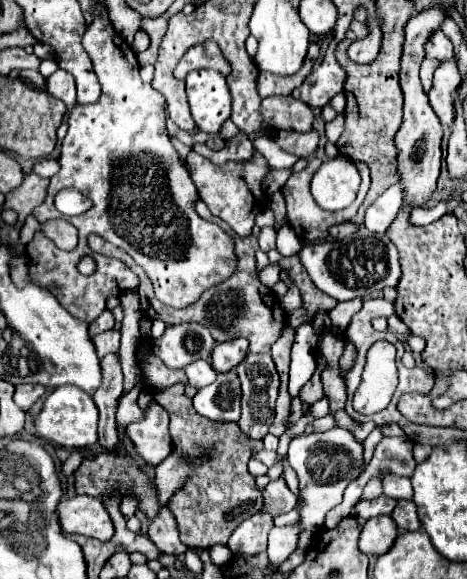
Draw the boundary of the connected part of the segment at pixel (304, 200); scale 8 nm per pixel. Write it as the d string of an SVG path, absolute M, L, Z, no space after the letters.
M309 158L305 170L301 170L301 172L297 172L297 174L291 174L291 178L287 180L287 184L283 186L283 196L285 196L285 202L287 202L287 220L289 220L289 224L293 226L293 230L297 232L297 236L299 236L301 240L309 240L309 242L313 242L313 240L325 240L325 238L327 238L327 226L347 222L347 220L357 212L357 208L361 206L361 202L363 202L363 198L365 198L365 194L367 194L367 190L369 190L369 184L371 184L371 180L369 180L369 168L363 164L363 170L361 170L363 182L361 182L361 188L359 188L359 192L357 192L355 202L353 202L349 208L341 210L341 212L327 212L327 210L323 210L323 208L317 206L317 202L313 200L313 196L311 196L311 192L309 192L311 176L313 176L315 170L319 168L319 164L321 164L319 158Z

